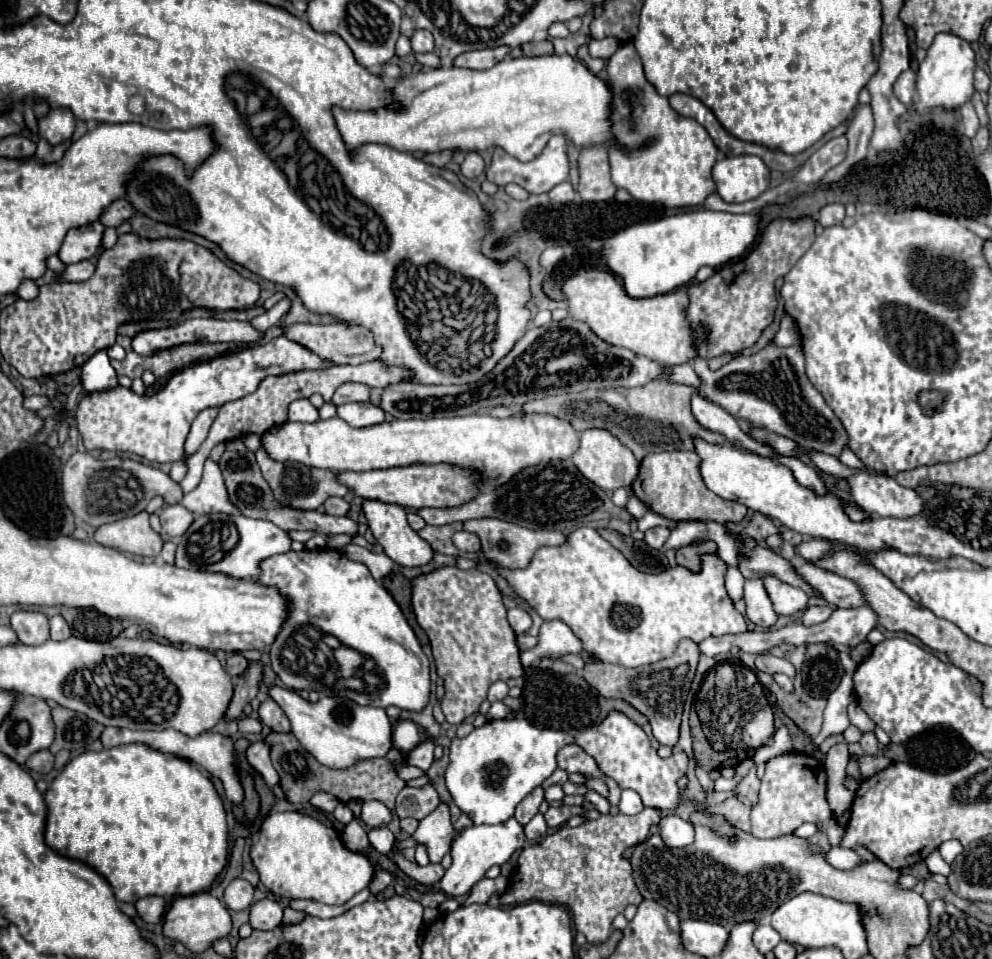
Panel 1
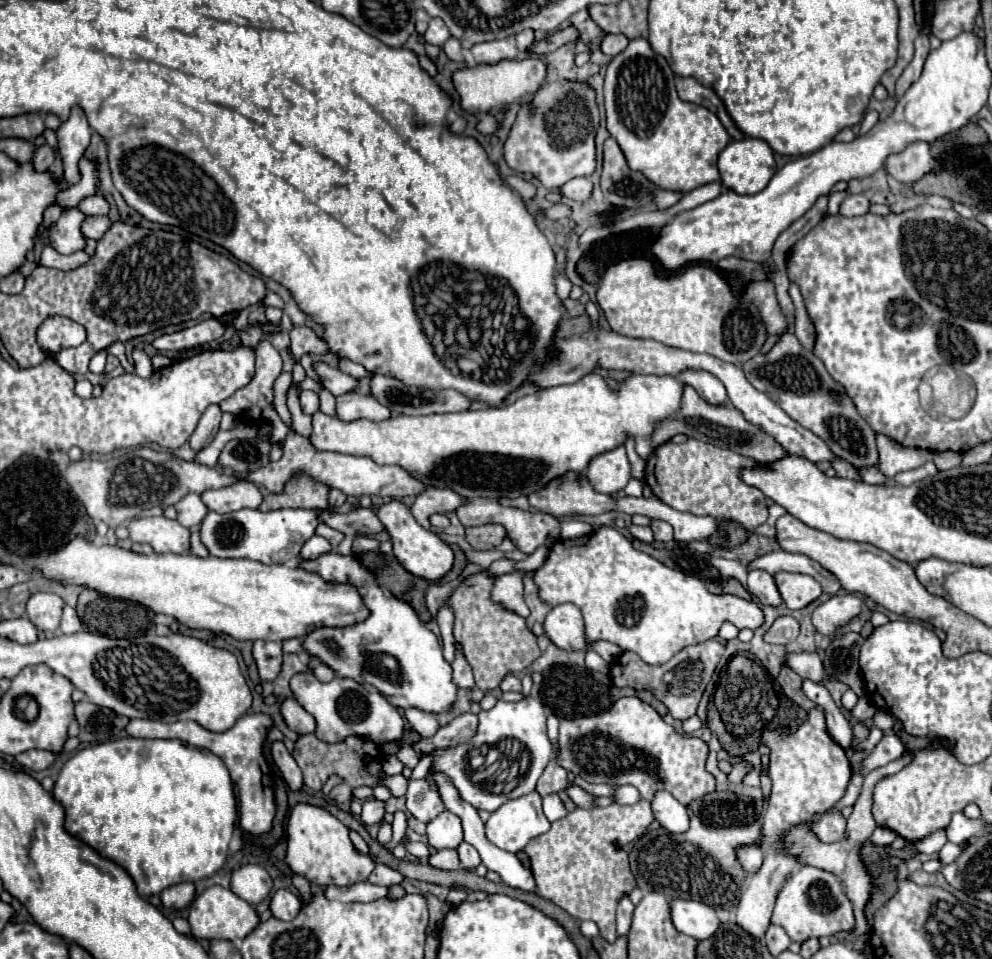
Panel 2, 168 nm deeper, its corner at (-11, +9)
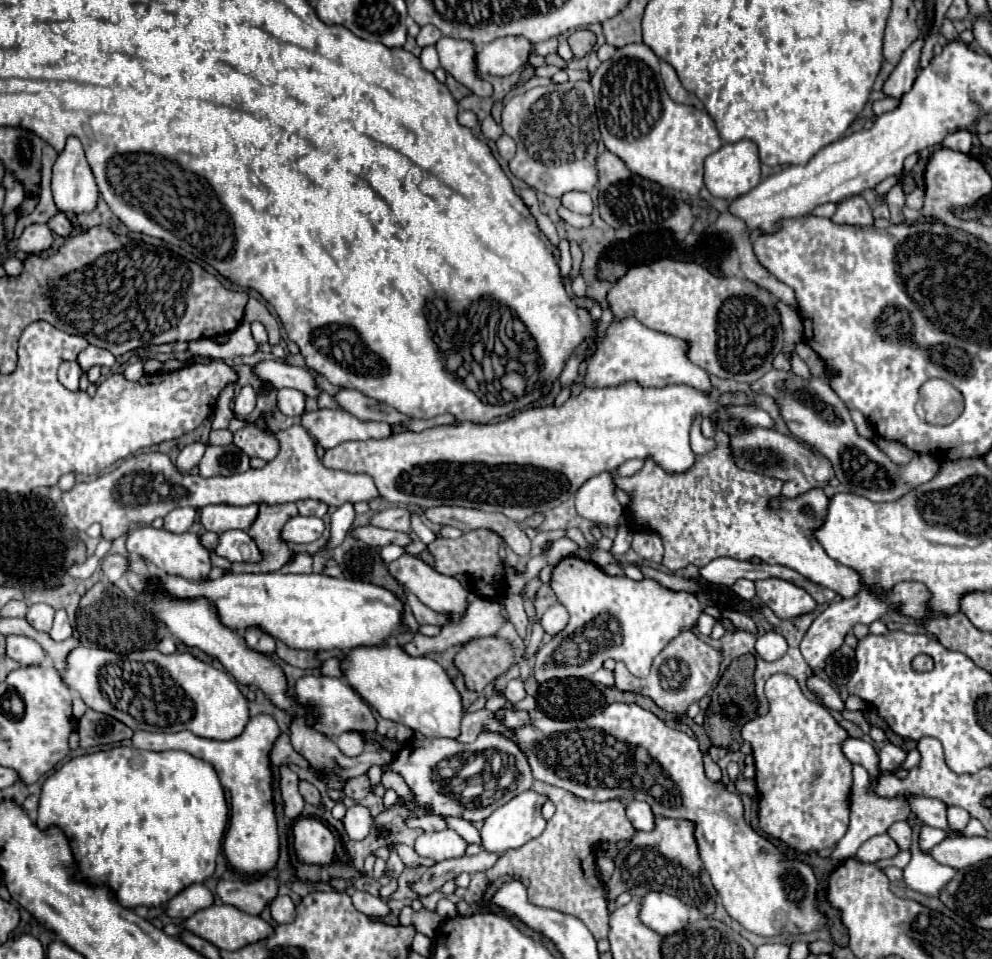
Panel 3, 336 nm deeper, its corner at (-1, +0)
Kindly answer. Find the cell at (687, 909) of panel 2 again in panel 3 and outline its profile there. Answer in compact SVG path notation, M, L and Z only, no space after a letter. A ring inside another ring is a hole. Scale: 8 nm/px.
M647 893L641 899L641 921L659 935L675 935L689 923L689 909L673 895Z

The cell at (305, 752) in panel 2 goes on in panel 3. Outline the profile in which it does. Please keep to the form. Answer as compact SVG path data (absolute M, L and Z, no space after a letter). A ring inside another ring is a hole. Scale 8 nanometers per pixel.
M307 781L299 783L299 793L303 795L303 799L307 803L317 803L319 801L319 791L315 791L315 787L311 783L307 783Z

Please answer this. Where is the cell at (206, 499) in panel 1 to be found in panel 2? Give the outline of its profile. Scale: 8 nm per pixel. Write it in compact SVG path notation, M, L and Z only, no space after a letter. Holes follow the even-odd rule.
M239 476L239 480L233 486L203 492L201 500L209 510L225 514L225 512L241 510L241 508L259 508L263 494L255 484Z

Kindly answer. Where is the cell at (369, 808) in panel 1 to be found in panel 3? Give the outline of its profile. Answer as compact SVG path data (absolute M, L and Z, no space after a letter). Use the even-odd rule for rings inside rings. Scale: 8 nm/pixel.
M353 805L347 809L347 815L343 819L343 825L345 825L345 831L351 839L365 839L373 827L373 817L369 813L367 807L363 805Z

